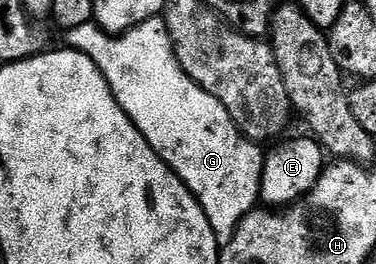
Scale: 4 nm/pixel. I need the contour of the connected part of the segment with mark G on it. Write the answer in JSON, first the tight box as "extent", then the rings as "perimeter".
{"extent":[65,18,265,245],"perimeter":[[[163,18],[145,20],[129,28],[123,34],[107,34],[96,22],[80,25],[78,29],[69,29],[65,33],[66,46],[73,51],[85,53],[101,69],[117,105],[125,109],[125,113],[137,125],[137,129],[149,141],[149,145],[173,169],[173,173],[193,193],[193,197],[205,209],[205,217],[209,217],[209,225],[213,225],[213,233],[221,245],[226,245],[235,235],[239,223],[250,211],[256,210],[261,196],[261,177],[265,151],[260,144],[247,139],[237,129],[233,117],[229,117],[229,109],[217,101],[201,85],[194,83],[181,69],[175,56],[173,41],[169,37],[167,22]]]}

